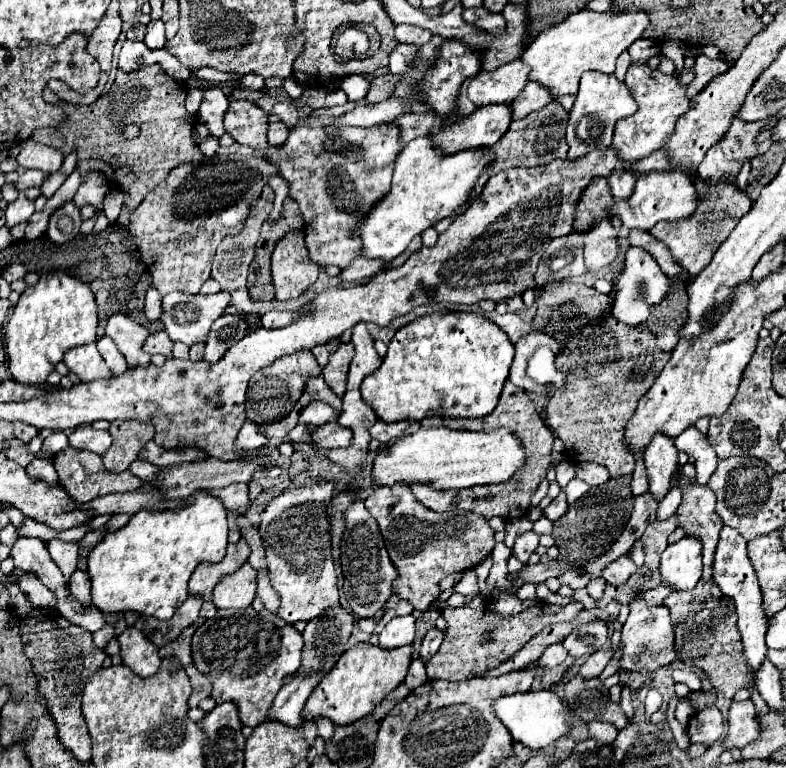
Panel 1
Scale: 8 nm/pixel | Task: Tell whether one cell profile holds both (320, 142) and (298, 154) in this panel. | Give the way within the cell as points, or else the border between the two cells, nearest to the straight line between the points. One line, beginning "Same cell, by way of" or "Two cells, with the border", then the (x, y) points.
Same cell, by way of (309, 147)

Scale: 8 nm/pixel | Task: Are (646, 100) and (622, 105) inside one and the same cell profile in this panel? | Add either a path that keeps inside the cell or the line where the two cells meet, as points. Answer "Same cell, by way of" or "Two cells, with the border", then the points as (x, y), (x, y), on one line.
Two cells, with the border (610, 147), (615, 124), (621, 118), (635, 114), (638, 108), (636, 100), (633, 100), (624, 82)

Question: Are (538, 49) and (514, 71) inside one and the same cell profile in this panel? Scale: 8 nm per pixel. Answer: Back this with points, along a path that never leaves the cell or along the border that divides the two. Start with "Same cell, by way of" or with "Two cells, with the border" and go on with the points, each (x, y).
Two cells, with the border (520, 59), (530, 68), (528, 81)

